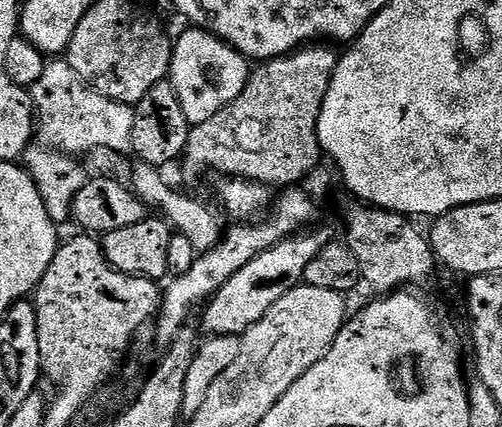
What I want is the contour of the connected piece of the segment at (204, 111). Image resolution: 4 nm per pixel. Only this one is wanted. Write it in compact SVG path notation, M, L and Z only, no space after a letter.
M185 28L181 35L176 35L173 44L173 59L169 69L168 81L173 83L175 92L179 92L179 102L183 104L183 116L187 116L190 127L203 124L203 120L211 120L215 112L219 112L231 100L235 100L243 92L251 73L250 63L228 42L217 38L204 28Z

